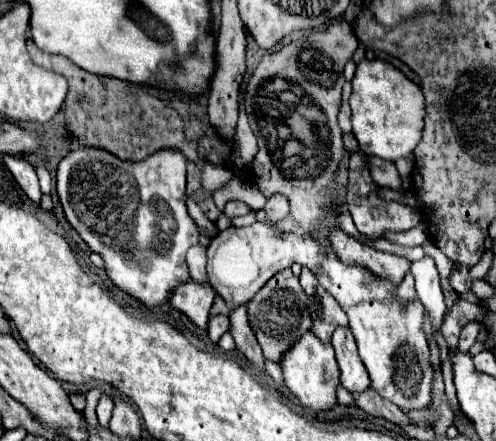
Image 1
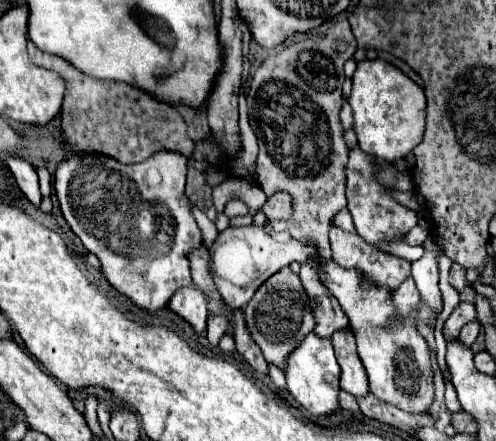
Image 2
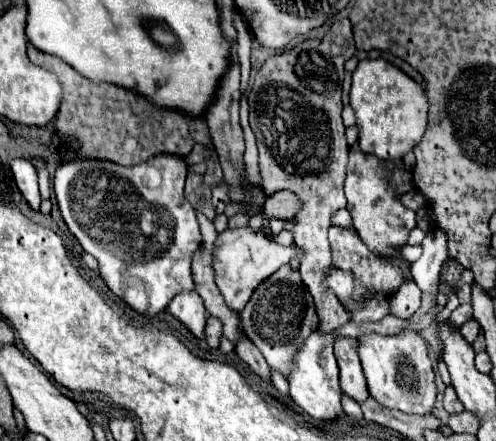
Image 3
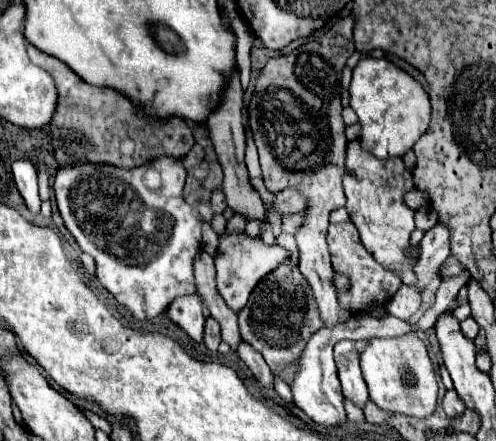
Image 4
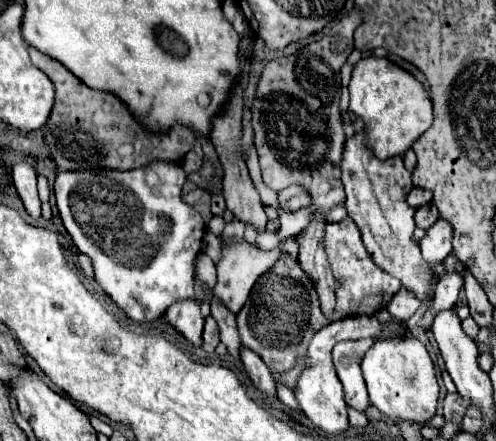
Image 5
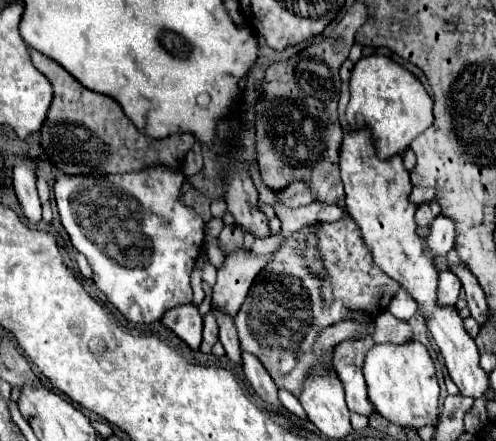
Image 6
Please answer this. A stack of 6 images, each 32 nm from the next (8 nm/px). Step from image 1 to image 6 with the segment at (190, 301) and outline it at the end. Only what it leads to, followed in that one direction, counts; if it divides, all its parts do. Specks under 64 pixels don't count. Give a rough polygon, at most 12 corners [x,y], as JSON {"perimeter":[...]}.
{"perimeter":[[192,302],[164,318],[190,348],[202,342],[202,314]]}

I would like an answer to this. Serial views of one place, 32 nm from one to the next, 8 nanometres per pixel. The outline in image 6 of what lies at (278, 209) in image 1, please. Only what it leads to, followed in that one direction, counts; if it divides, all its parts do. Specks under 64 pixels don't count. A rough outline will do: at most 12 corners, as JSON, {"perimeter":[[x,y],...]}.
{"perimeter":[[292,182],[280,192],[288,208],[312,204],[314,194],[304,182]]}

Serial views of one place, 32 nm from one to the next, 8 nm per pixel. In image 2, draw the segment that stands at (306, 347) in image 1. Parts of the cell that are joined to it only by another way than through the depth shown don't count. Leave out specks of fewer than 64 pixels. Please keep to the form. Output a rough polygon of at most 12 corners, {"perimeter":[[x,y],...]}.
{"perimeter":[[306,336],[288,356],[288,392],[312,416],[338,408],[330,338]]}

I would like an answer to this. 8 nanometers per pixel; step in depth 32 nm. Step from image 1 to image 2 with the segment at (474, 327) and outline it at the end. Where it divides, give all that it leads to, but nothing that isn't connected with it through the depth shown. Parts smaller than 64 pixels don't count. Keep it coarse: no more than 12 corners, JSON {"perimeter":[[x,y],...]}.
{"perimeter":[[468,322],[460,342],[470,348],[480,332],[480,322]]}

